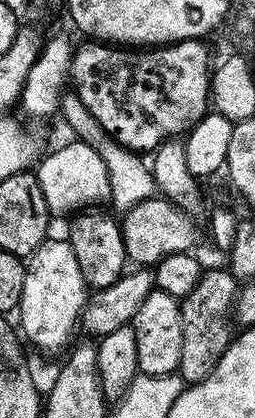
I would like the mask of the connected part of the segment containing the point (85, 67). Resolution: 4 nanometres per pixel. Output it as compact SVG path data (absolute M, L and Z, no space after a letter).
M186 38L183 42L136 50L100 40L85 40L81 47L73 50L71 86L85 109L114 141L131 151L153 152L169 138L192 130L210 109L209 50L205 44L195 38Z

